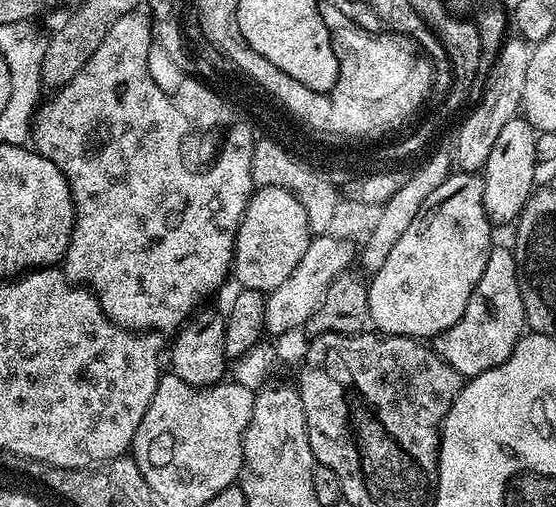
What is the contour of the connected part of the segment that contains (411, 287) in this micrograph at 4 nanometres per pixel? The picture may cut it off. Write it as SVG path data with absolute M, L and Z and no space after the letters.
M464 170L450 174L440 189L428 193L428 201L424 201L420 213L416 213L412 225L408 225L404 237L396 241L392 253L388 253L388 261L369 276L370 323L378 326L375 328L381 334L408 335L419 341L429 340L456 325L464 313L464 305L468 305L468 297L472 297L472 289L476 289L476 281L480 281L480 273L484 273L484 261L488 261L492 246L490 230L492 224L484 207L482 175Z

